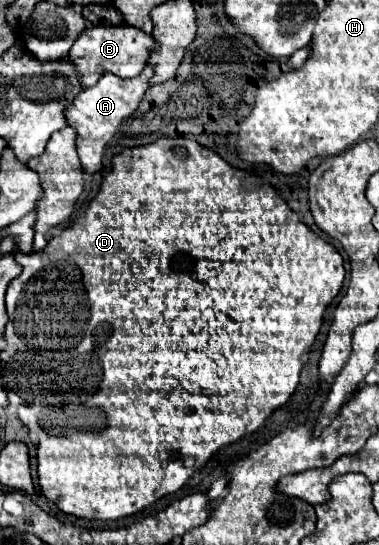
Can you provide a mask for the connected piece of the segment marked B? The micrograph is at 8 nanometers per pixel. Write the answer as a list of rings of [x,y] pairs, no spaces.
[[[121,24],[121,26],[91,26],[79,36],[79,40],[73,44],[67,60],[75,60],[75,66],[79,68],[79,78],[83,88],[97,84],[99,76],[105,72],[113,72],[121,78],[131,78],[137,76],[151,52],[157,48],[157,40],[153,34],[145,34],[139,28]]]

